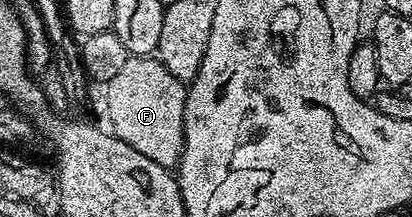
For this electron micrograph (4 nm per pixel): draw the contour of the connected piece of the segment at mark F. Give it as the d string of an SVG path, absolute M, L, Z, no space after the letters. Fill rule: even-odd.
M127 56L124 68L112 75L112 79L106 82L108 85L108 120L110 119L112 132L128 147L140 151L140 155L148 155L152 163L165 165L167 167L177 166L182 158L182 144L186 136L184 135L184 111L186 110L187 86L172 75L168 67L162 65L157 56L131 57Z

